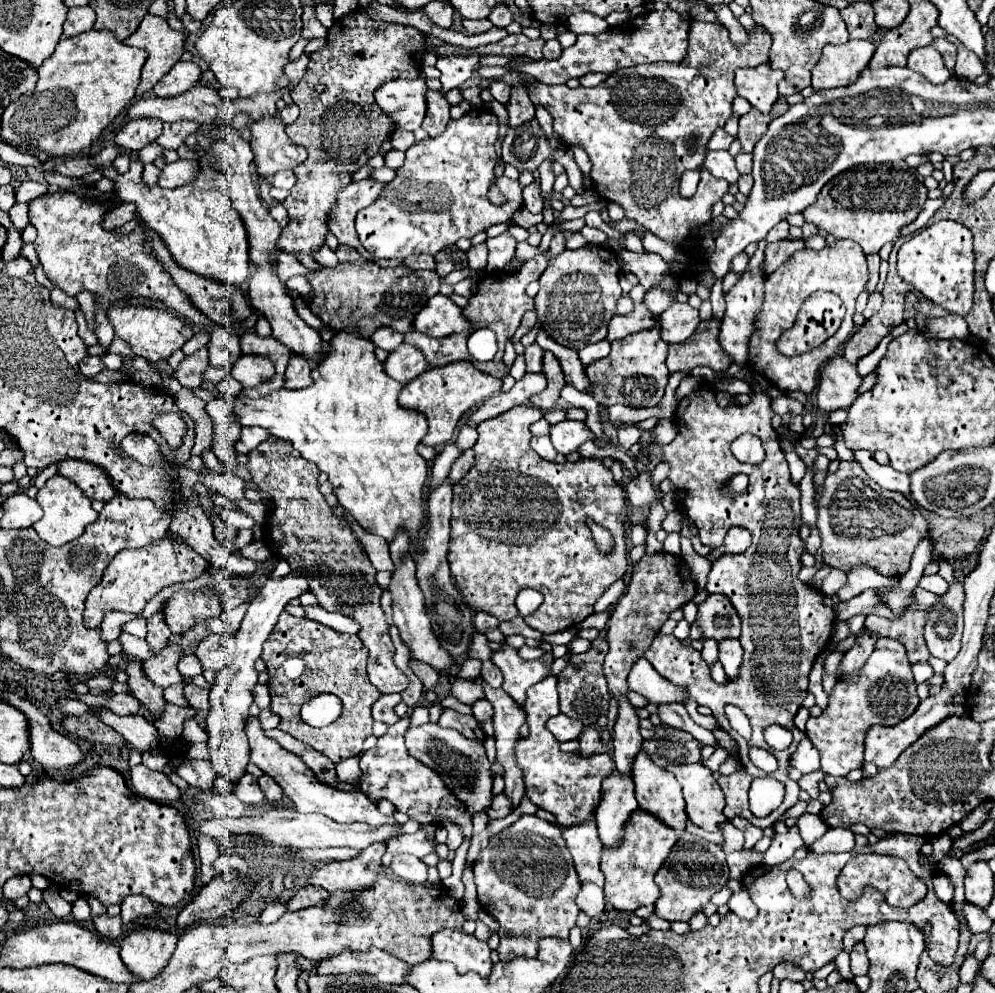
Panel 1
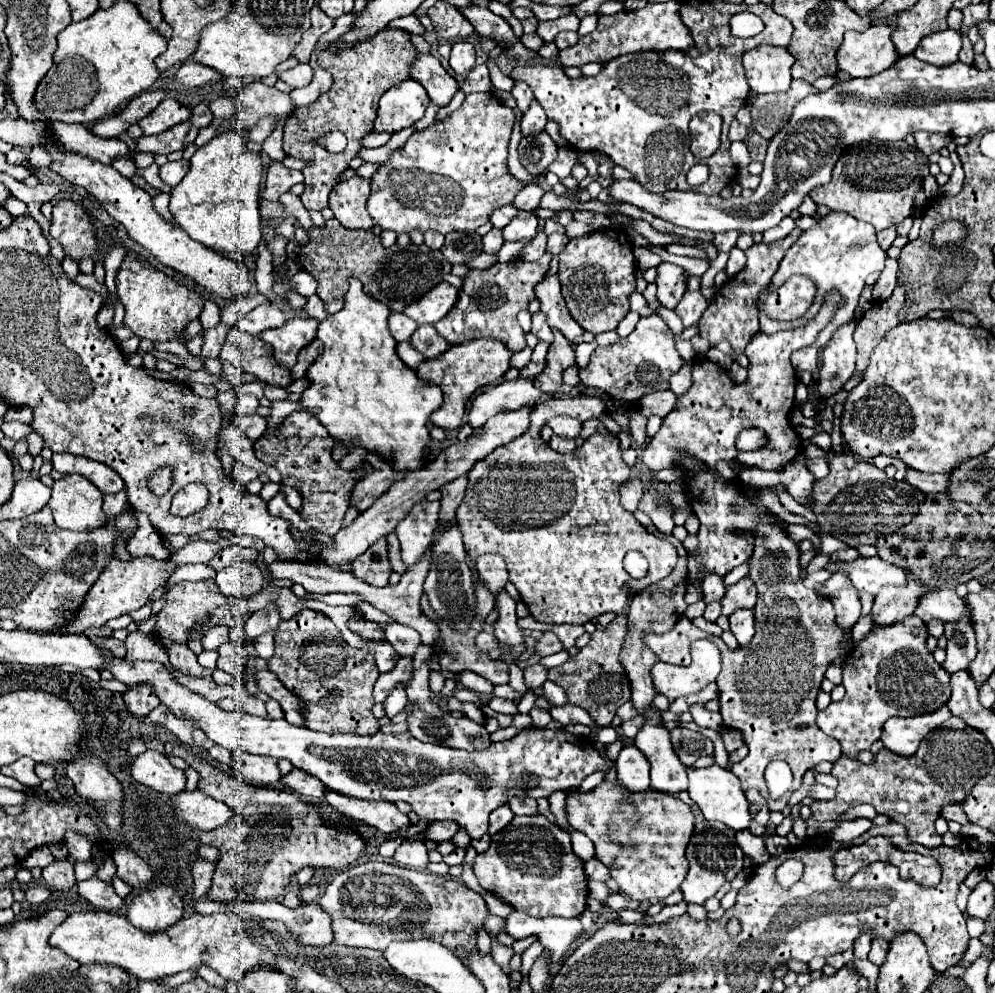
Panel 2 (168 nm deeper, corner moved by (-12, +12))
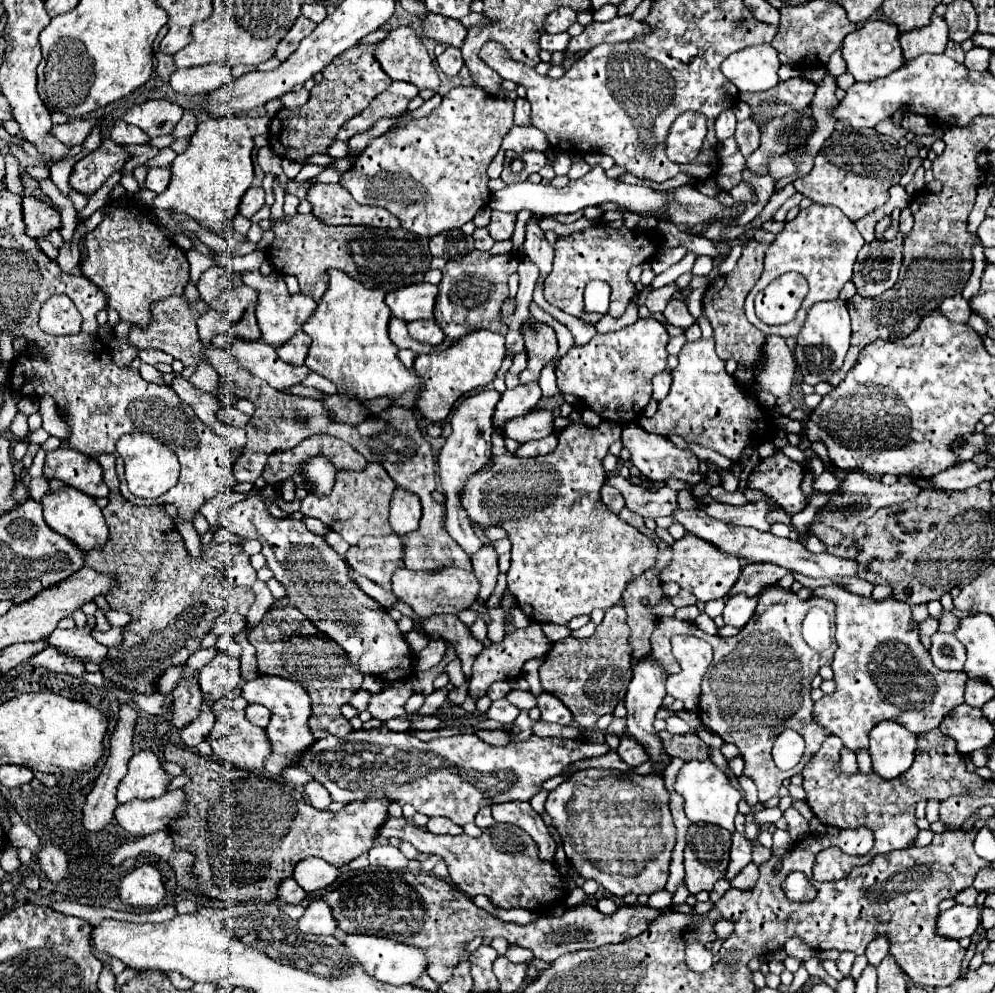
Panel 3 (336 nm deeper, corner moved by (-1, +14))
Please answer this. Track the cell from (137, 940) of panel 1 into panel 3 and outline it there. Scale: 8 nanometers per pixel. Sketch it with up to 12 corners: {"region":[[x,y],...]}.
{"region":[[151,865],[129,871],[119,899],[151,909],[165,897],[161,875]]}

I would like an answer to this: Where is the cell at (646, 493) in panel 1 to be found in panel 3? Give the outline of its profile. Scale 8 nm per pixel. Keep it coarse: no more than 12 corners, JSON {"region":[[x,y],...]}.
{"region":[[609,483],[601,489],[601,499],[613,513],[625,507],[619,489]]}

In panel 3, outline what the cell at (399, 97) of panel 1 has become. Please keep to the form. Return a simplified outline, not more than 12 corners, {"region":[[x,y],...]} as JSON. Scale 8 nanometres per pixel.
{"region":[[393,81],[371,105],[349,119],[337,139],[349,141],[381,117],[407,113],[419,89]]}

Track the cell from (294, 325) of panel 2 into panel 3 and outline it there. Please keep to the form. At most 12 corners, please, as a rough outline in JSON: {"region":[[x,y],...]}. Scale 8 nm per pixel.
{"region":[[245,271],[257,289],[261,341],[281,347],[315,313],[317,303],[289,295],[283,275]]}

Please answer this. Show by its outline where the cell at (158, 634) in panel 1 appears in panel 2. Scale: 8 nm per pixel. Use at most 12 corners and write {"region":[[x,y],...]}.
{"region":[[170,645],[174,669],[188,677],[210,677],[188,645]]}

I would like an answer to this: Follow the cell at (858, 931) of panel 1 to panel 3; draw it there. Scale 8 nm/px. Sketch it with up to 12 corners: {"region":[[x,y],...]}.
{"region":[[843,951],[837,959],[837,967],[849,977],[855,955]]}

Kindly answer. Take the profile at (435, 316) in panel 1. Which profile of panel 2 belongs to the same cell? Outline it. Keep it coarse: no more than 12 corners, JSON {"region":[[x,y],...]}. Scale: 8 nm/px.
{"region":[[440,283],[402,313],[418,325],[440,321],[458,301],[458,289]]}

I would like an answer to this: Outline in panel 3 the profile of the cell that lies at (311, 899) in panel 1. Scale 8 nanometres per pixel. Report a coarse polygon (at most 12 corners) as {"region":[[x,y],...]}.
{"region":[[293,877],[281,883],[283,903],[301,903],[307,897]]}

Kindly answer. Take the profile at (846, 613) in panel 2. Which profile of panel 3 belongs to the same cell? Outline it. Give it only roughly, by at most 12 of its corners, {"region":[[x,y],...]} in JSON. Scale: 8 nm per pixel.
{"region":[[839,585],[835,693],[813,721],[857,751],[883,719],[915,735],[963,703],[911,607]]}

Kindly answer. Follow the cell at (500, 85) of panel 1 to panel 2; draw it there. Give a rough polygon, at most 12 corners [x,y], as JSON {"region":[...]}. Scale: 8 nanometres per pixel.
{"region":[[526,83],[514,85],[512,95],[522,113],[534,101],[534,93]]}

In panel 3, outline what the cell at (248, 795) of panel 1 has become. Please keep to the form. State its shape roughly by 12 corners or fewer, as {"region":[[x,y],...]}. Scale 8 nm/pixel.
{"region":[[225,707],[207,739],[218,760],[265,771],[271,753],[245,711]]}

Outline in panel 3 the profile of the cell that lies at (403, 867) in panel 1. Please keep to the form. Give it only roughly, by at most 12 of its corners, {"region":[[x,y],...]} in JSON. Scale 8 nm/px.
{"region":[[371,847],[369,863],[397,871],[405,869],[409,859],[399,847]]}

